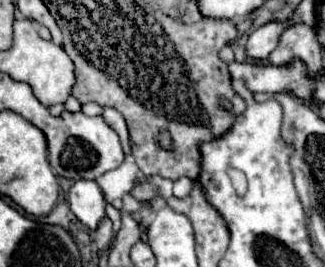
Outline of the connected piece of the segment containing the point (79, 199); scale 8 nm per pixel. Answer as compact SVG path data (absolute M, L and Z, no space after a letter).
M79 179L71 185L69 207L75 213L75 217L89 229L95 229L97 223L105 217L103 193L99 185L91 179Z

